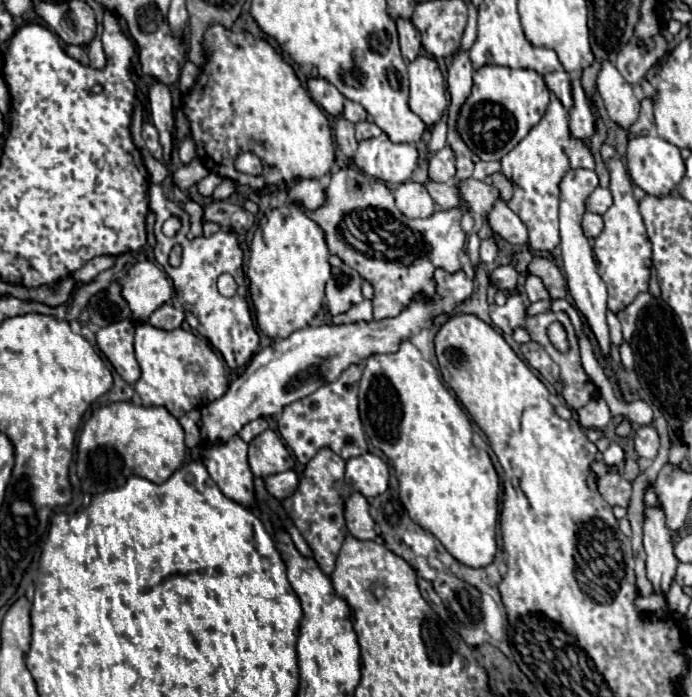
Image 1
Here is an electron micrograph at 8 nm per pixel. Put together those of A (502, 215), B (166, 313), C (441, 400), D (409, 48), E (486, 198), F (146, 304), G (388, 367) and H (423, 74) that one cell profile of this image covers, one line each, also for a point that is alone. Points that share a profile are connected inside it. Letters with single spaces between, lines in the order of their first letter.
A
B
C G
D
E
F
H

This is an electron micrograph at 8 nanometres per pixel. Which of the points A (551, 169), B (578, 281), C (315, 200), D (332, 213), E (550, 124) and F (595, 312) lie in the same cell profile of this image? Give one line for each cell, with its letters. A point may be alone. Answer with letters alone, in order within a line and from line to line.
A E
B F
C
D

